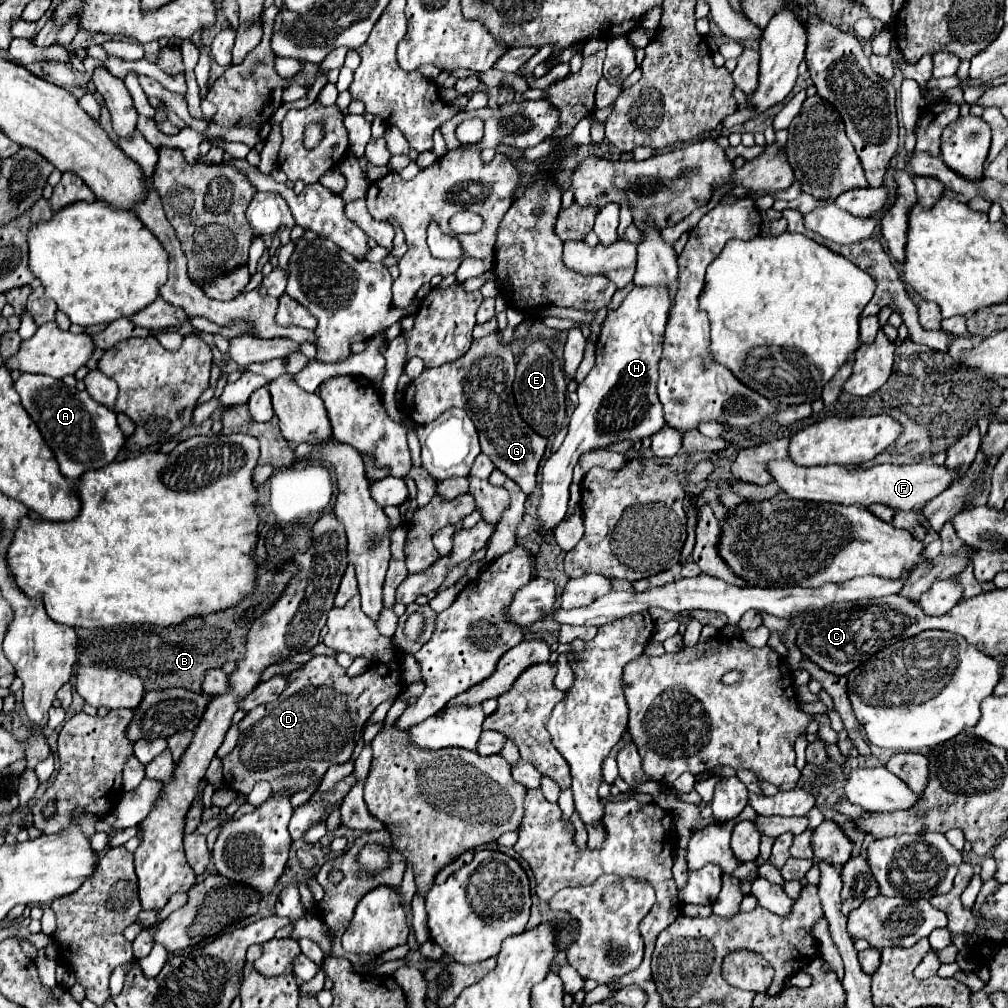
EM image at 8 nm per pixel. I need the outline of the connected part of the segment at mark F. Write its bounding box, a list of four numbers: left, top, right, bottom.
[766,459,958,511]

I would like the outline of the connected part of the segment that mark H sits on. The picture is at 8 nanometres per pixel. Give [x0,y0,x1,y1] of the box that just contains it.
[538,287,670,533]

